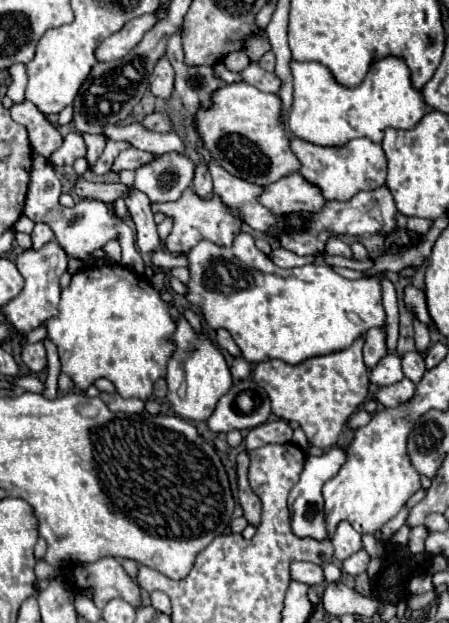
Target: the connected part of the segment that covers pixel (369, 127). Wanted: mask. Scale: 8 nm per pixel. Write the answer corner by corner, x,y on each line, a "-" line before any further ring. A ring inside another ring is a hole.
386,56
372,62
372,70
356,88
346,88
334,80
320,62
292,62
294,102
288,114
288,128
294,136
320,146
340,146
352,138
366,136
382,142
386,128
414,128
428,112
424,96
412,86
410,70
404,58
-
380,64
380,66
374,66

